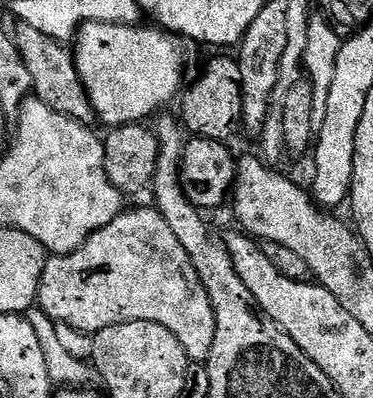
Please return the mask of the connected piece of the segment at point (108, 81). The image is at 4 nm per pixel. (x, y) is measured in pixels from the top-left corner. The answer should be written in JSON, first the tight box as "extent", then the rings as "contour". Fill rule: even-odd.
{"extent":[73,21,186,127],"contour":[[[90,21],[79,29],[73,42],[74,62],[94,108],[94,116],[106,127],[145,122],[145,117],[153,118],[162,111],[157,109],[164,108],[183,92],[182,68],[186,61],[178,46],[179,38],[158,27],[142,28]]]}

